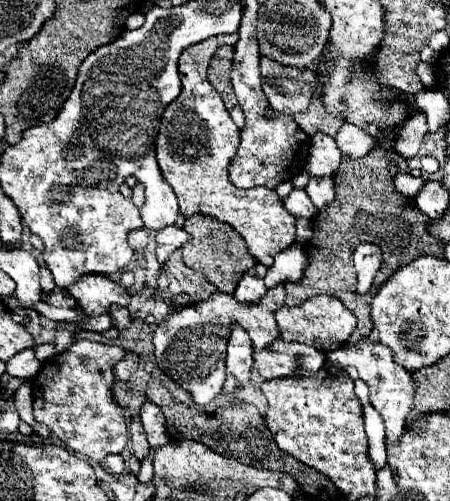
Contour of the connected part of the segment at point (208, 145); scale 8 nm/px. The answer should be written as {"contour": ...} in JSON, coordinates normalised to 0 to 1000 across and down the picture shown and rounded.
{"contour":[[[496,68],[460,76],[456,84],[420,92],[398,116],[402,188],[367,216],[349,271],[349,323],[393,387],[402,427],[464,427],[513,447],[544,479],[553,507],[589,527],[607,527],[607,507],[656,483],[656,431],[642,427],[611,387],[589,373],[527,375],[509,363],[509,331],[531,295],[531,255],[513,240],[491,192],[460,160],[460,136],[491,88],[522,92],[527,68]]]}

